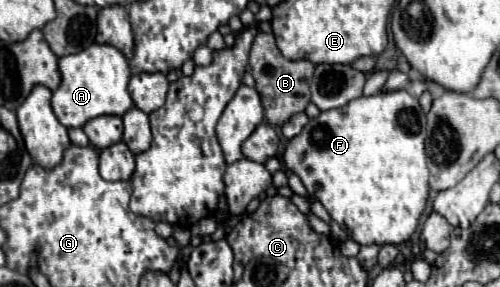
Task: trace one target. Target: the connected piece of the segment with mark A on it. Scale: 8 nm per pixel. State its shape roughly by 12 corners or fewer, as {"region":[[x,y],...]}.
{"region":[[113,45],[59,59],[65,127],[125,115],[131,71]]}

